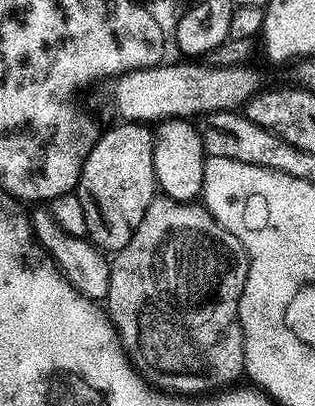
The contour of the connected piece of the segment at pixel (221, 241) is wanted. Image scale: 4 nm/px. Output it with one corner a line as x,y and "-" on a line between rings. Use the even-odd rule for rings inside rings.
157,196
150,208
146,210
146,216
134,232
130,244
126,244
126,248
115,251
108,271
110,272
110,288
106,299
106,313
120,339
120,345
124,347
133,363
139,364
140,361
144,361
146,365
153,366
156,370
165,370
168,374
217,374
224,382
232,382
235,378
245,377
244,333
240,327
238,304
242,300
242,288
246,284
248,275
248,253
244,251
242,244
234,235
226,232
212,219
212,215
203,205
185,204
175,202
173,198

